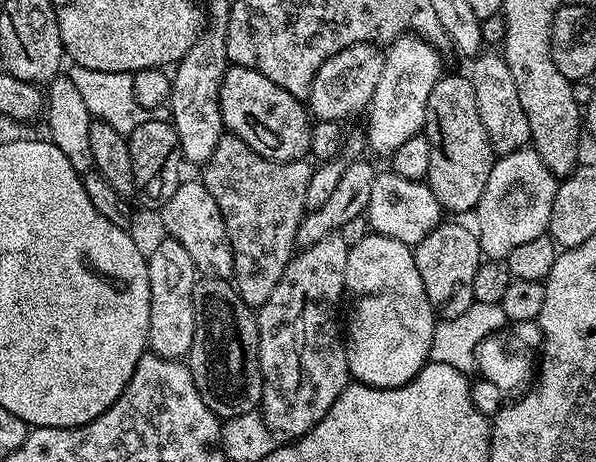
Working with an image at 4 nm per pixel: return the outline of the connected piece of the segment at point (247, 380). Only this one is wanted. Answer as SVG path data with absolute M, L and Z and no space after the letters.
M212 276L196 279L193 286L195 333L191 353L185 363L191 369L193 382L205 398L205 406L213 410L220 421L226 422L241 414L256 411L263 403L263 375L259 369L259 321L256 313L239 296L231 280L218 280Z

